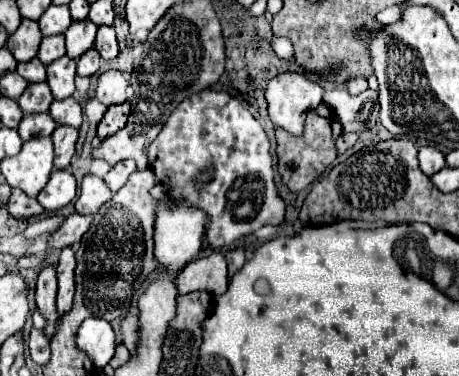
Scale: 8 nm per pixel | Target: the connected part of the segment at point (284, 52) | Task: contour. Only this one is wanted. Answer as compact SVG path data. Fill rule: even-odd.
M274 37L272 47L274 47L276 55L278 55L282 61L292 61L292 57L294 57L294 49L292 49L290 39L286 39L286 37Z

